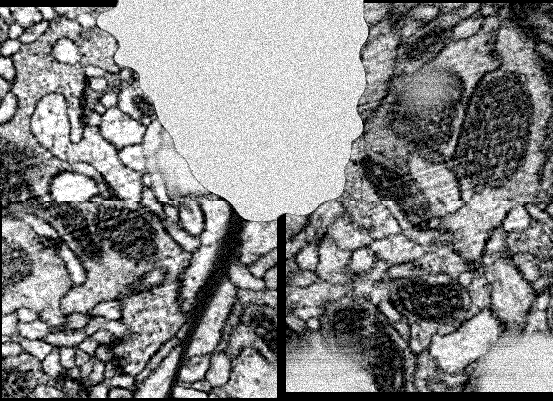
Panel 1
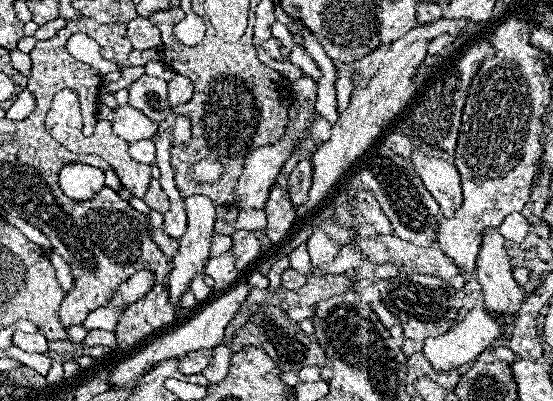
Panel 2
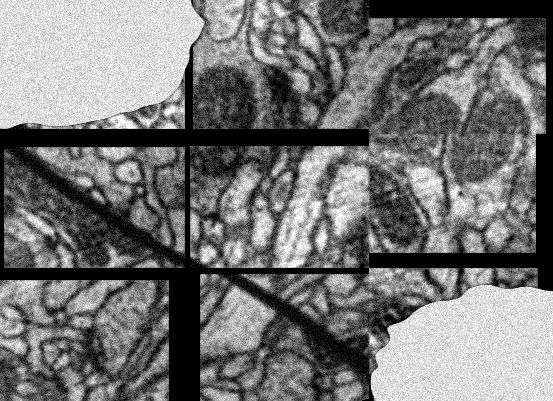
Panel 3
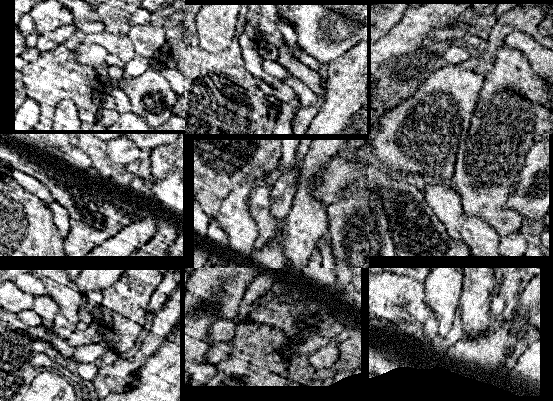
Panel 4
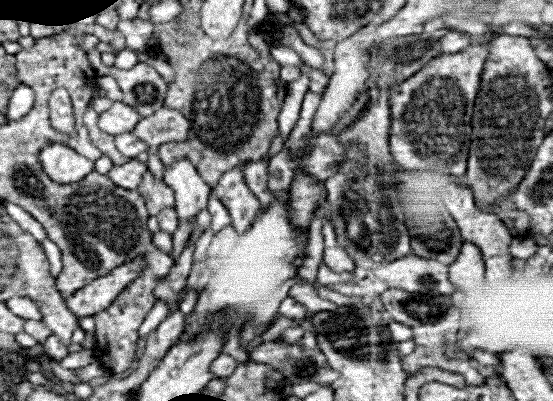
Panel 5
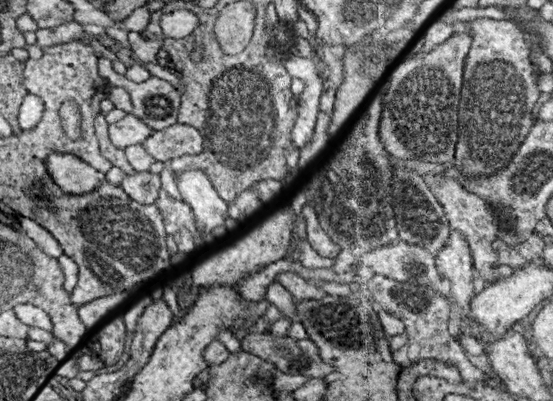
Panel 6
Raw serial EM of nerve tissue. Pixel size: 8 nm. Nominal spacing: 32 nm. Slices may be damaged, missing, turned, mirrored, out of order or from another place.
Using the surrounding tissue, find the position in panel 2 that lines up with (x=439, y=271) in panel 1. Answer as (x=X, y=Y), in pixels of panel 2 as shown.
(x=432, y=273)

